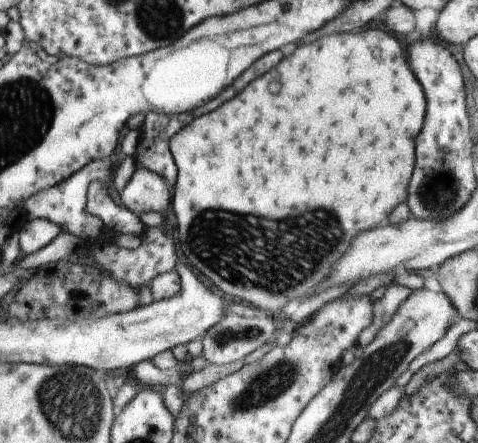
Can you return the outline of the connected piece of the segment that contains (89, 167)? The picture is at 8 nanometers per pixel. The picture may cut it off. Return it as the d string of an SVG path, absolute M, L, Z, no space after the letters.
M109 157L90 160L84 167L75 171L64 181L58 182L48 189L34 193L33 196L26 199L23 205L27 213L27 219L46 218L47 220L53 221L63 231L79 238L80 241L86 241L100 235L100 231L104 227L103 223L96 216L85 212L87 187L92 182L106 182L108 180L108 183L111 183L111 163L112 161Z

